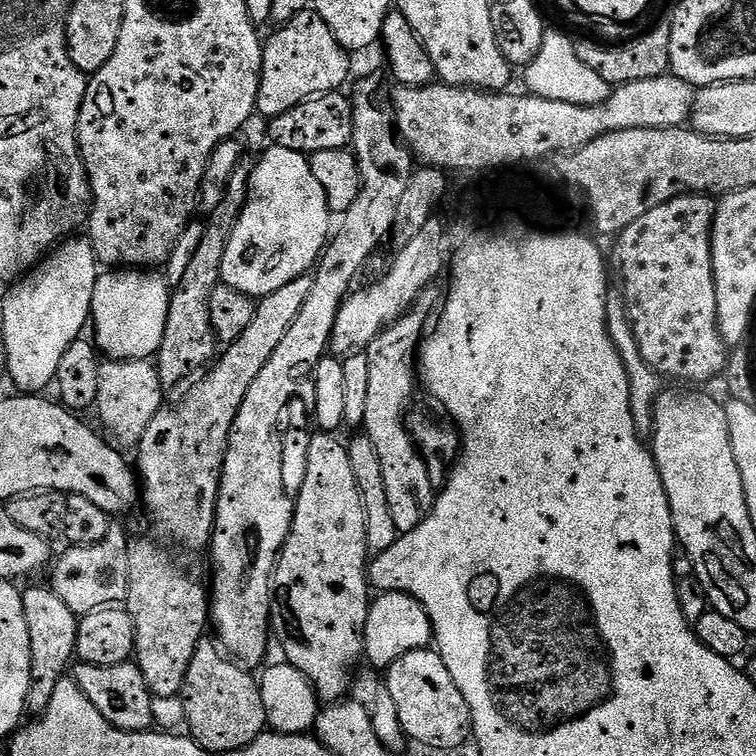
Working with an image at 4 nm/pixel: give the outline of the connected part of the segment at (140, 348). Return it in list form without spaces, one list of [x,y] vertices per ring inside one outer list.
[[[117,267],[115,270],[104,270],[97,275],[92,299],[90,317],[91,331],[96,331],[94,343],[105,357],[114,360],[146,360],[155,357],[162,346],[166,334],[166,314],[170,285],[163,275],[156,270]]]

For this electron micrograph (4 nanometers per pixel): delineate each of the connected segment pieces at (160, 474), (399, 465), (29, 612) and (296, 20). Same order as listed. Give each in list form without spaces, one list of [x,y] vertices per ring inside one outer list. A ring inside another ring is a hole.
[[[308,274],[299,276],[294,278],[294,282],[286,282],[282,290],[259,297],[254,319],[246,334],[217,355],[211,367],[199,377],[201,380],[173,408],[160,408],[158,414],[154,414],[154,422],[146,426],[146,434],[142,434],[135,453],[138,480],[142,485],[142,508],[144,504],[157,530],[180,548],[200,552],[212,543],[220,472],[224,468],[228,435],[234,426],[238,406],[242,406],[242,398],[246,398],[250,382],[258,378],[262,366],[270,362],[270,354],[274,354],[286,330],[290,330],[294,318],[298,318],[310,295],[312,279]]]
[[[427,298],[417,300],[406,315],[382,330],[382,334],[378,334],[378,338],[374,338],[366,350],[370,362],[370,387],[366,389],[366,418],[362,432],[378,450],[390,515],[394,518],[394,526],[398,526],[402,534],[414,532],[432,513],[438,495],[430,482],[424,457],[416,447],[406,423],[410,411],[408,399],[415,394],[416,384],[418,388],[418,353],[429,327],[428,315],[431,312],[432,304]]]
[[[48,586],[25,587],[22,592],[22,610],[26,614],[26,630],[30,630],[30,690],[26,694],[26,709],[38,718],[46,706],[50,706],[50,698],[54,698],[58,682],[69,675],[70,665],[76,656],[78,616]]]
[[[307,10],[293,18],[288,24],[281,24],[275,29],[272,37],[267,37],[263,45],[264,57],[262,58],[262,70],[260,71],[260,85],[258,86],[258,98],[256,99],[256,112],[271,118],[278,114],[286,114],[286,110],[294,110],[302,102],[312,100],[327,92],[335,92],[343,89],[348,75],[352,72],[350,53],[347,52],[330,32],[330,26],[322,20],[314,10]]]

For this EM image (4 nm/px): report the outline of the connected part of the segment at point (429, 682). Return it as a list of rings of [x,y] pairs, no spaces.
[[[431,647],[410,650],[402,654],[386,669],[388,681],[386,687],[394,698],[398,710],[398,722],[401,723],[403,735],[421,744],[424,748],[437,748],[440,752],[452,752],[464,743],[469,743],[472,736],[472,715],[462,690],[450,678],[446,662],[442,662],[439,652]]]

